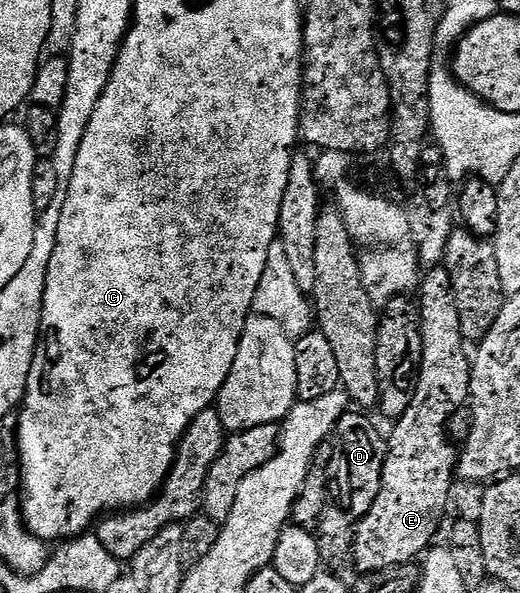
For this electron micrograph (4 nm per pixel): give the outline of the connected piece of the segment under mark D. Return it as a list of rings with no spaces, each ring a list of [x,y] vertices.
[[[347,412],[338,419],[331,433],[331,460],[327,464],[331,491],[336,492],[335,503],[350,520],[362,520],[380,494],[383,464],[386,461],[386,440],[363,413]]]

